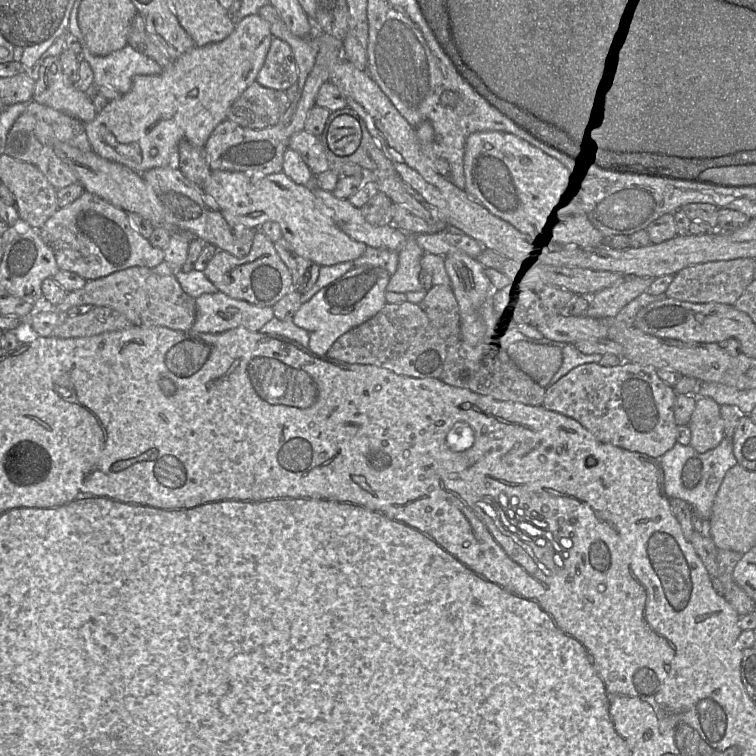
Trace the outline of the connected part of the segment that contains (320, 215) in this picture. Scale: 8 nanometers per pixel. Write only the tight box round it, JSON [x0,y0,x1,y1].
[203,170,365,266]

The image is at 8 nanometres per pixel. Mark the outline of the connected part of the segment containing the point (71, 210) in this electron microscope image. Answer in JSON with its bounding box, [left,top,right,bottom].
[39,191,164,281]

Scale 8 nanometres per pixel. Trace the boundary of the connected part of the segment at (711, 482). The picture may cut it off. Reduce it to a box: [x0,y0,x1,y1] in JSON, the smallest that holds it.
[659,438,738,519]

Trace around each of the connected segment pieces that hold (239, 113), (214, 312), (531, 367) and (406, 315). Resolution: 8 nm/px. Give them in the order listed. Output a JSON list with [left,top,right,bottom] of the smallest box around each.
[[226,81,290,129],[190,291,274,333],[513,343,564,389],[326,301,447,378]]

